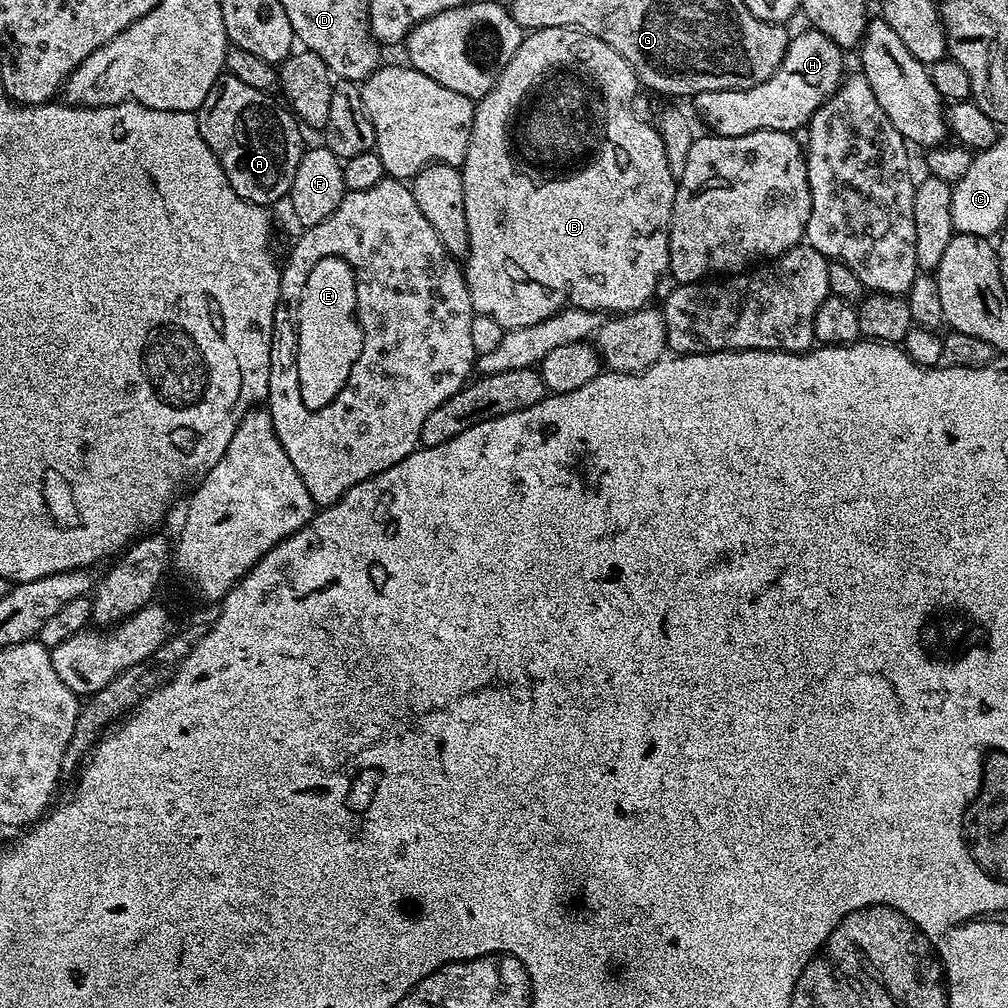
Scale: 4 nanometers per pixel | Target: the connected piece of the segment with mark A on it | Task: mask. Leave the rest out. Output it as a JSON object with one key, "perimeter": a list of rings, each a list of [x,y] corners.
{"perimeter":[[[222,74],[210,86],[206,102],[196,112],[198,130],[206,146],[214,150],[230,186],[234,186],[234,194],[246,202],[265,206],[273,206],[289,195],[300,157],[306,149],[296,117],[270,97],[267,91]]]}

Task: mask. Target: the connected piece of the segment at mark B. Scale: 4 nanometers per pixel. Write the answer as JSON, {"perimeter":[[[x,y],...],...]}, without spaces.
{"perimeter":[[[537,28],[525,35],[523,42],[520,43],[518,50],[514,54],[514,58],[510,58],[510,62],[506,62],[506,66],[502,70],[500,77],[494,82],[494,86],[478,101],[476,113],[472,119],[472,130],[468,137],[466,158],[462,165],[462,186],[464,187],[464,197],[466,198],[466,230],[468,231],[468,254],[463,261],[462,271],[466,286],[470,290],[470,302],[475,315],[494,318],[494,322],[498,322],[498,326],[502,326],[507,330],[509,328],[521,328],[522,326],[534,326],[538,322],[553,316],[554,313],[565,307],[569,301],[571,307],[589,308],[591,312],[602,312],[605,314],[637,312],[639,308],[647,308],[653,303],[652,295],[655,294],[656,287],[660,284],[660,276],[667,277],[669,275],[670,242],[668,239],[670,238],[671,211],[674,207],[677,177],[672,175],[670,166],[666,162],[666,150],[664,149],[664,142],[660,137],[659,131],[653,125],[651,128],[636,113],[636,108],[632,105],[636,100],[636,88],[638,89],[636,71],[632,69],[630,62],[626,62],[626,58],[622,58],[622,54],[618,54],[618,50],[614,50],[606,42],[602,42],[585,32],[580,32],[576,28]]]}

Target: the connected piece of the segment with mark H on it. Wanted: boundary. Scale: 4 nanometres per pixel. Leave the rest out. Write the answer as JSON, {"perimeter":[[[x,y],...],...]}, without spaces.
{"perimeter":[[[807,31],[789,39],[784,61],[766,82],[742,90],[710,90],[694,97],[697,114],[715,135],[738,136],[766,130],[795,133],[835,94],[846,76],[845,53],[826,34]]]}

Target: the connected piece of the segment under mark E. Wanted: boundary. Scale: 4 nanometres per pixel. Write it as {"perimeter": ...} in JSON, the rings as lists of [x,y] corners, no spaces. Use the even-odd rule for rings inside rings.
{"perimeter":[[[322,258],[319,265],[315,265],[309,280],[306,282],[303,296],[301,296],[300,317],[297,319],[299,333],[300,378],[304,400],[311,407],[328,403],[336,393],[338,387],[344,385],[346,375],[346,360],[344,364],[344,335],[359,335],[360,324],[357,323],[356,313],[357,284],[353,268],[344,259]]]}

